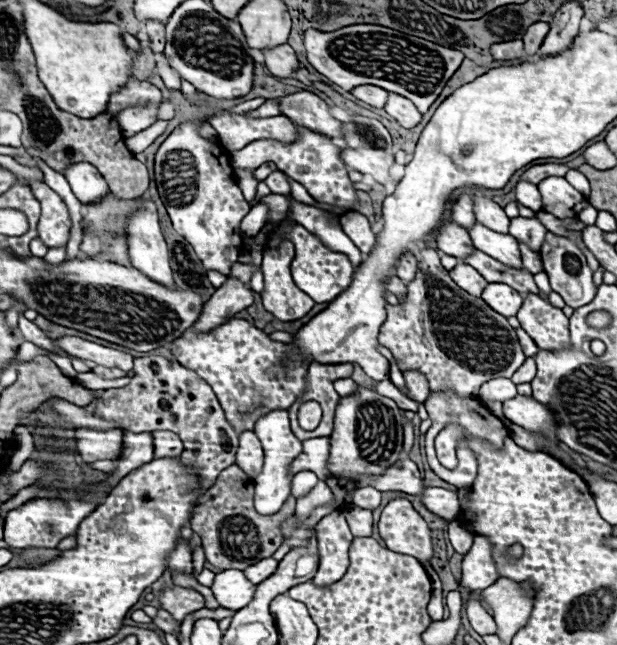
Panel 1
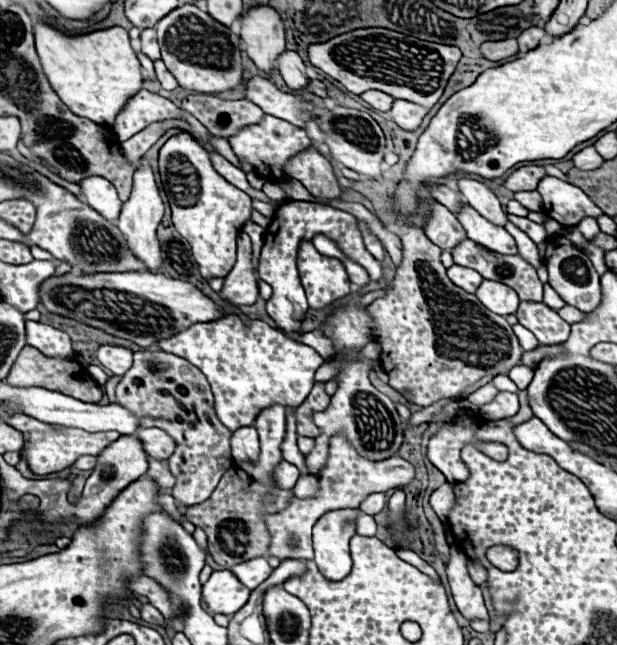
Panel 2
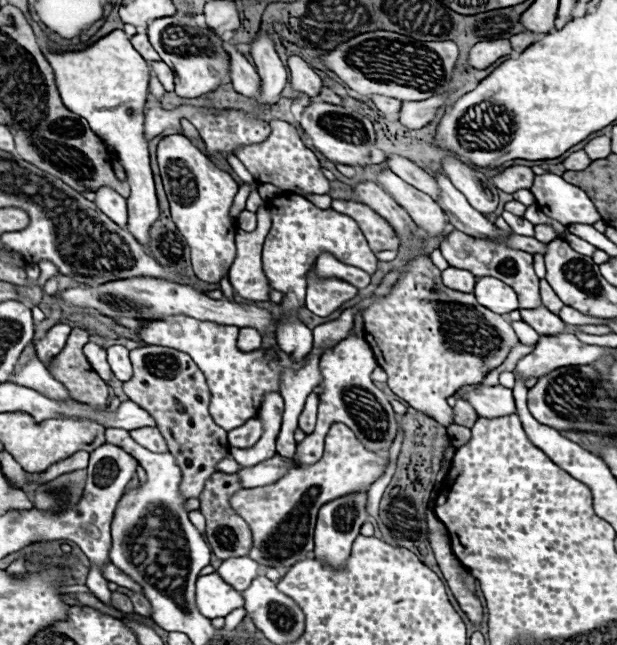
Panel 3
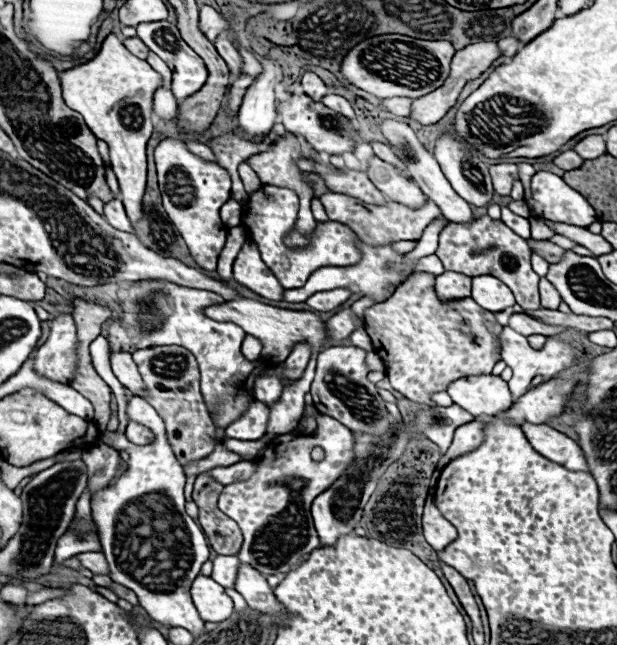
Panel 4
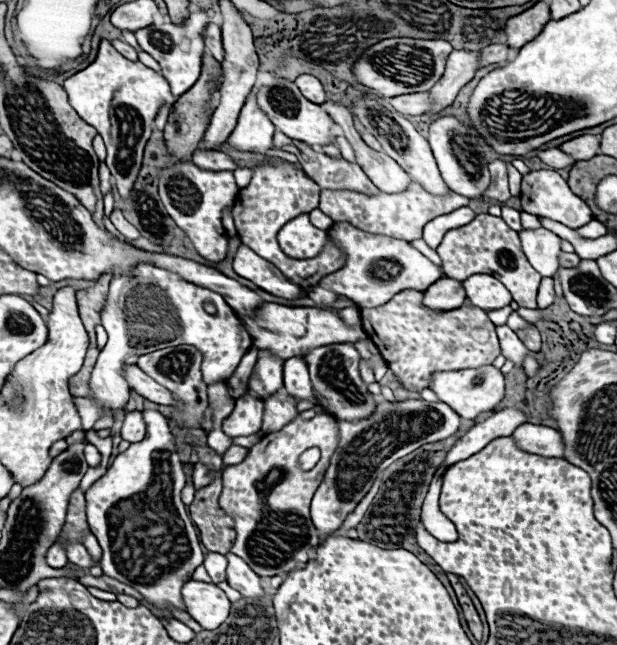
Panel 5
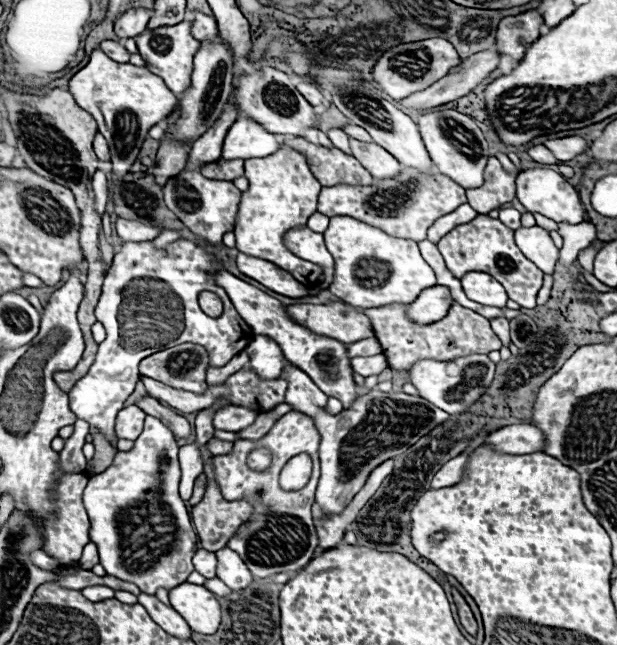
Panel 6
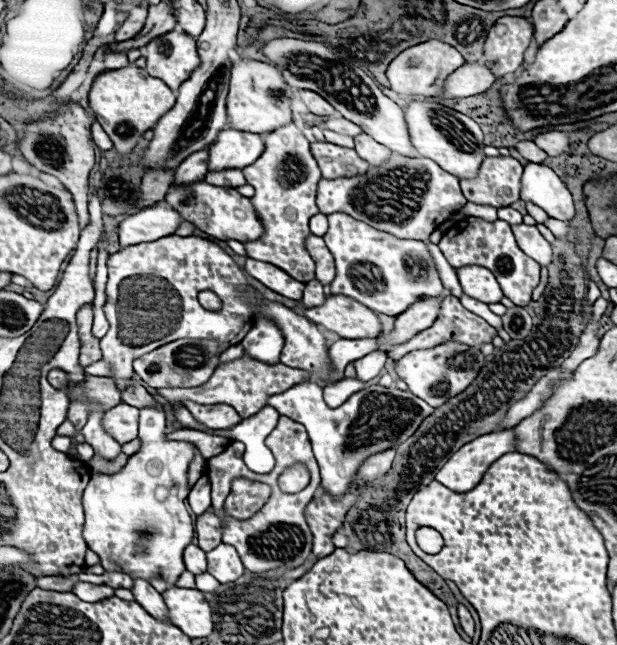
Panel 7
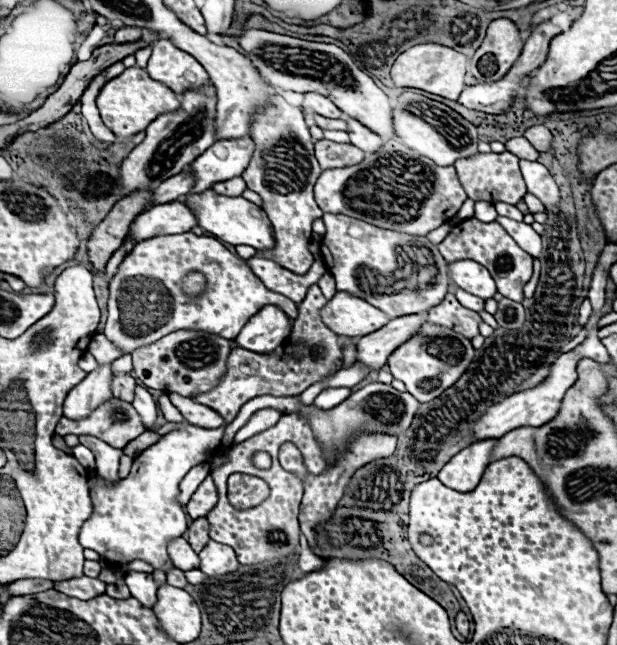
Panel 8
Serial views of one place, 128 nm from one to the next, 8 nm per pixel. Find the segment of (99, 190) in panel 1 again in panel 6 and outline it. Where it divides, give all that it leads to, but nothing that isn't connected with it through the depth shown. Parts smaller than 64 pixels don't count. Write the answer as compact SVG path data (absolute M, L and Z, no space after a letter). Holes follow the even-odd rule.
M118 218L116 220L116 232L124 242L146 242L154 240L160 234L160 226L152 222L138 222L138 220L126 220Z

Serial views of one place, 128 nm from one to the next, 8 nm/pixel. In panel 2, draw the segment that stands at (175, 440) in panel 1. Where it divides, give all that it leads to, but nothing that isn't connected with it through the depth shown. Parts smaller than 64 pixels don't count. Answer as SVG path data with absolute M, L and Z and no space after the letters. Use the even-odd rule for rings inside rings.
M140 428L136 430L134 436L140 438L148 456L154 456L160 460L168 460L168 456L172 456L176 446L174 440L160 428Z

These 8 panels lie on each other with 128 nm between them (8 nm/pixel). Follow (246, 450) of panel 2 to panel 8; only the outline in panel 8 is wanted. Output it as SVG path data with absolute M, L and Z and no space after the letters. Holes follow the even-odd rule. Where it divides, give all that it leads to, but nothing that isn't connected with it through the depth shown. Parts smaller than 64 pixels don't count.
M172 392L168 396L170 396L170 402L180 410L180 414L184 416L184 420L188 424L194 424L200 428L218 428L224 424L224 418L218 412L214 412L212 408L204 408L204 404L196 404L196 400L180 396L176 392Z

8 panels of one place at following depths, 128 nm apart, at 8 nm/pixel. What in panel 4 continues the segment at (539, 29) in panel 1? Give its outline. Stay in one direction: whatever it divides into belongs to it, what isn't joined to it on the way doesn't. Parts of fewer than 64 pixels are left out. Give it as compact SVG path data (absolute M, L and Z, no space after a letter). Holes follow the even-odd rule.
M504 38L504 40L498 40L498 48L500 48L500 52L502 52L502 56L506 56L506 58L512 58L520 48L522 48L522 44L516 40L516 38Z

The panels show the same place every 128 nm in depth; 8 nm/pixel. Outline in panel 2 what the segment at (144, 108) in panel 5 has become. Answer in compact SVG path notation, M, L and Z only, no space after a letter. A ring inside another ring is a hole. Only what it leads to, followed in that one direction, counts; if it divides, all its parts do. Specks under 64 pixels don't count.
M36 22L34 36L36 50L50 86L76 116L86 116L100 126L112 128L126 102L142 90L140 62L124 28L114 26L84 36L64 36L56 28ZM142 158L138 162L138 170L134 174L132 196L122 206L122 212L120 212L120 218L118 218L118 228L126 236L126 242L128 242L130 250L148 266L148 270L158 270L160 264L162 264L162 258L160 258L160 242L156 238L156 228L162 222L162 216L164 216L164 202L162 202L162 198L158 194L152 168L150 168L148 160Z

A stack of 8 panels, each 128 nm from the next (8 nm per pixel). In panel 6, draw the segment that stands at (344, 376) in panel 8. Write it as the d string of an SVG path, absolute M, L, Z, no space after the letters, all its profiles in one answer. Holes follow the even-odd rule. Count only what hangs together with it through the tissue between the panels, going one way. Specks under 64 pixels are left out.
M383 353L376 354L376 356L368 356L368 358L364 358L364 356L352 358L352 370L362 374L365 378L380 374L387 367L387 359Z

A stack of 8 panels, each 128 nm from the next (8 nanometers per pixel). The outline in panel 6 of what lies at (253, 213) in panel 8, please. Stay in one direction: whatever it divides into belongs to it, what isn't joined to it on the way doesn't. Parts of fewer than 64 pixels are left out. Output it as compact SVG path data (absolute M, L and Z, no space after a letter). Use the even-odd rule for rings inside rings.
M182 170L178 176L170 178L162 188L166 206L200 238L208 240L210 244L220 244L226 232L232 232L236 226L238 204L242 192L226 180L208 180L200 172Z

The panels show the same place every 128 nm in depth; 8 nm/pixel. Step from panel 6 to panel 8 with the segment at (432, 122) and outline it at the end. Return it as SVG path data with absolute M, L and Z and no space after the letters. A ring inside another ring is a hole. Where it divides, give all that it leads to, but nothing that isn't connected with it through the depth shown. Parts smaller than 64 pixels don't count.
M394 110L392 124L396 136L412 150L416 150L420 156L432 158L440 166L452 166L458 158L468 158L476 154L476 144L454 148L448 144L444 136L440 136L434 126L424 122L422 118L406 112L406 110Z

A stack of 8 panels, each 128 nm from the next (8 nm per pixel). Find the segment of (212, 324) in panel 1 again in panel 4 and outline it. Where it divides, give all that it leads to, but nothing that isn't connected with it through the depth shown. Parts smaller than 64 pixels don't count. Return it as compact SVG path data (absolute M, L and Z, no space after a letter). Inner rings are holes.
M250 238L244 242L234 260L234 278L268 300L284 298L284 288L278 284L276 276L272 276L272 270L262 262L260 252Z

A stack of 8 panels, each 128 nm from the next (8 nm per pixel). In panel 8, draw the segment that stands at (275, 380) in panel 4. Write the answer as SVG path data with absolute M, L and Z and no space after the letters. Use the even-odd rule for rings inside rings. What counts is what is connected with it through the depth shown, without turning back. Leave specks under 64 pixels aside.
M276 306L262 308L244 328L240 336L236 336L236 344L240 348L248 348L252 352L272 352L290 336L290 318Z

